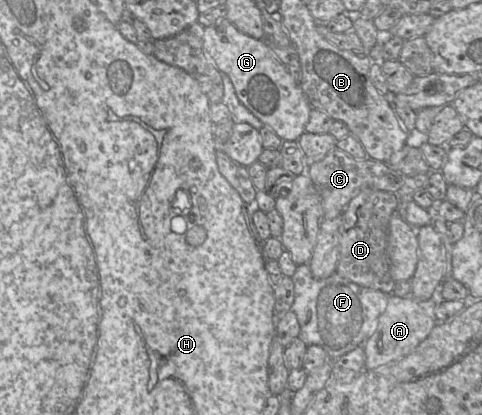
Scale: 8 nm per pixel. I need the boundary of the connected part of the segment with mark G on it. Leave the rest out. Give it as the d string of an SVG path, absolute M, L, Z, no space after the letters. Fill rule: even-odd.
M226 18L203 30L203 48L215 67L231 80L239 101L263 125L270 127L283 141L297 141L305 132L310 106L299 83L262 39L240 32Z

